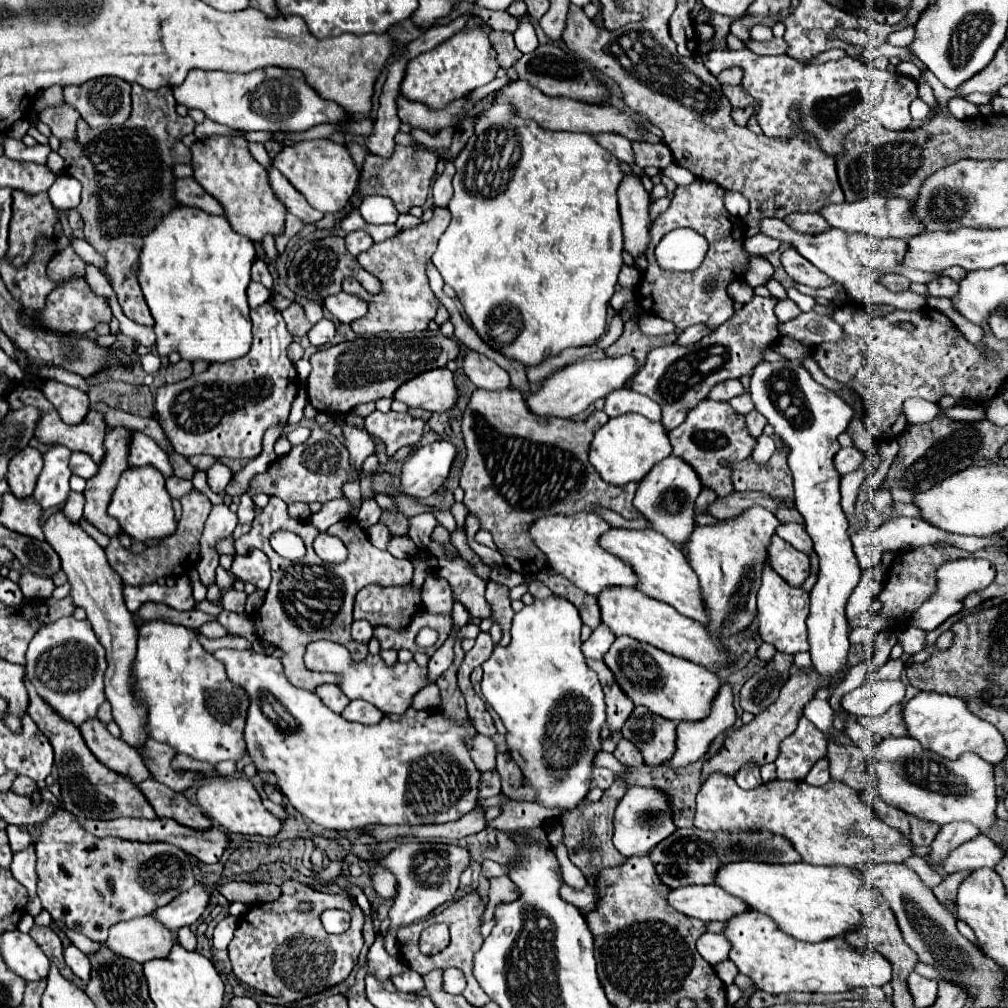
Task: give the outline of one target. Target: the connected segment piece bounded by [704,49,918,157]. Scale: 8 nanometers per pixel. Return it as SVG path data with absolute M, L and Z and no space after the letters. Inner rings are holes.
M748 49L710 51L704 57L704 65L714 75L734 65L744 69L742 87L754 99L760 101L756 119L764 135L790 137L796 131L810 129L810 133L818 137L820 147L834 157L842 153L844 135L868 119L878 119L890 131L904 131L912 127L912 115L908 107L918 97L916 81L900 73L878 71L868 63L862 63L852 57L810 65L810 71L808 69L802 71L802 77L800 77L800 69L804 69L806 63L798 63L788 55L760 57ZM794 103L800 103L800 113L802 113L800 125L796 125L788 117Z

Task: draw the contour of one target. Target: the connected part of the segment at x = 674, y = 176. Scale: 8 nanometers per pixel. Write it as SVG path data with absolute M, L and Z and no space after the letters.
M675 161L672 162L672 165L668 165L666 169L662 169L662 175L670 177L670 179L676 181L678 185L688 185L688 183L692 183L692 181L696 179L688 169L680 167Z

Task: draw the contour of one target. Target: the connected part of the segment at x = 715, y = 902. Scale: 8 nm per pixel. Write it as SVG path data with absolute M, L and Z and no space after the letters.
M688 885L688 887L674 889L668 895L668 903L674 909L678 909L680 913L700 919L700 921L728 921L728 917L736 917L744 911L752 911L752 909L748 909L748 905L744 905L744 901L740 901L738 897L732 897L718 885L708 885L708 887L706 885Z

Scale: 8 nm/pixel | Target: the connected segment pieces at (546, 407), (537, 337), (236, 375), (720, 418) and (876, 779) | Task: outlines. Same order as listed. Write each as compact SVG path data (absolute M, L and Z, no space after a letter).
M630 355L616 357L616 359L584 359L576 361L554 375L550 375L544 385L526 397L528 409L538 415L538 417L560 417L560 419L570 419L578 413L582 413L590 403L594 403L600 397L606 397L610 391L624 387L624 383L636 373L638 365L636 359Z
M496 103L480 111L478 121L474 125L474 135L468 139L468 143L456 157L454 165L456 165L454 195L448 203L452 221L438 241L438 249L432 257L432 263L440 271L444 281L456 289L458 299L464 305L464 313L468 315L478 335L504 355L518 359L524 365L536 365L546 357L556 355L568 347L584 347L596 343L596 339L600 339L606 331L606 303L614 295L618 273L622 269L622 227L616 191L618 183L624 177L624 171L618 159L612 153L608 153L608 149L600 147L592 135L546 131L538 127L536 121L518 117L512 103Z
M272 303L250 309L250 319L254 341L252 349L244 357L228 363L210 365L204 373L192 375L178 383L166 383L156 393L156 413L160 415L160 427L164 429L174 451L182 457L212 455L216 459L254 459L262 451L264 431L272 425L286 421L290 415L292 401L298 393L298 373L294 369L294 363L288 359L286 349L294 341L294 337L288 333L280 311Z
M704 399L688 413L682 425L670 431L670 443L674 447L674 455L682 457L688 465L696 469L702 485L712 487L718 497L726 497L734 493L730 483L730 469L726 463L748 459L756 445L756 439L748 433L744 415L736 413L730 403Z
M888 737L874 745L868 761L866 761L866 773L872 777L872 787L878 791L880 799L884 799L888 805L898 807L918 819L932 821L938 825L946 825L952 821L968 821L974 823L982 833L992 829L996 825L996 785L994 785L994 767L988 765L982 757L976 757L976 753L964 753L960 759L950 761L946 757L940 757L932 751L926 751L920 741L914 737Z

